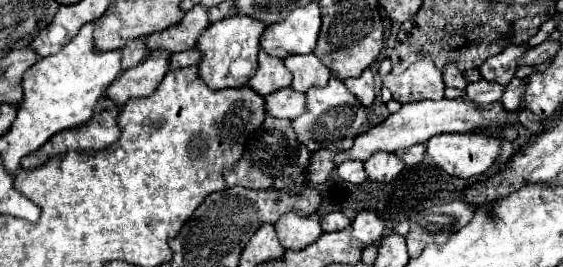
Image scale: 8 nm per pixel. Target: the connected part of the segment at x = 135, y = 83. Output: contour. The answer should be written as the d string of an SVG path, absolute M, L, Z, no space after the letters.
M148 51L136 67L124 71L118 79L114 79L114 83L110 83L104 97L114 101L116 107L122 107L128 99L152 95L168 71L168 57L168 51Z

